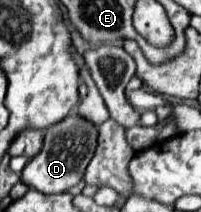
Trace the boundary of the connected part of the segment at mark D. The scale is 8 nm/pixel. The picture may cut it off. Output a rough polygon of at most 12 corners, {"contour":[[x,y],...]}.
{"contour":[[73,112],[45,132],[21,182],[69,192],[85,174],[97,128]]}

